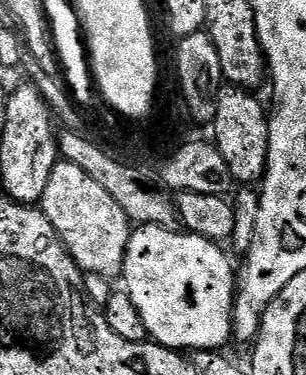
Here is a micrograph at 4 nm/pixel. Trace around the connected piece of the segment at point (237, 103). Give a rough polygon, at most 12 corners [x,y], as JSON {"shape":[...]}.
{"shape":[[226,85],[212,142],[241,185],[269,166],[267,107]]}

